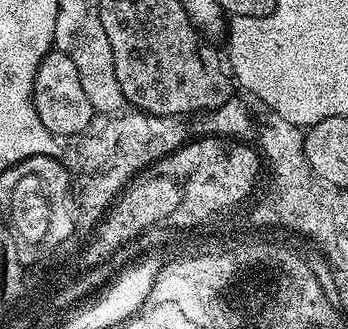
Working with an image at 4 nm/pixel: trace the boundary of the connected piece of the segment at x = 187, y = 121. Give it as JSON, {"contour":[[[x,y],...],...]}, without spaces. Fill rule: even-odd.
{"contour":[[[231,96],[224,104],[220,104],[215,110],[204,110],[193,117],[190,116],[160,116],[149,114],[143,110],[133,108],[123,109],[117,114],[95,114],[94,118],[84,128],[84,132],[73,139],[74,147],[70,150],[70,159],[65,159],[64,165],[70,171],[70,185],[72,187],[72,198],[76,203],[76,213],[72,223],[72,229],[86,240],[93,235],[96,223],[107,210],[110,209],[115,198],[130,185],[131,181],[137,179],[142,171],[149,169],[151,165],[176,152],[180,147],[198,136],[209,136],[211,138],[225,138],[227,140],[250,140],[255,137],[255,119],[252,110],[238,99]]]}

